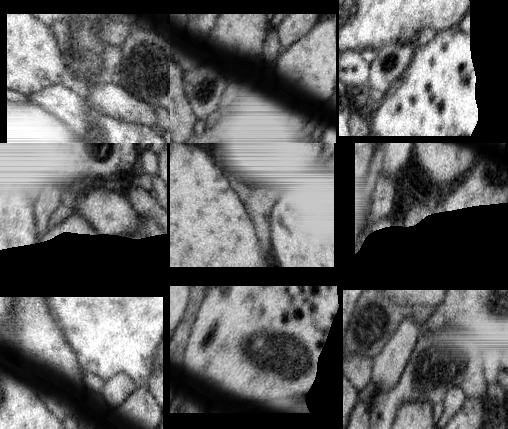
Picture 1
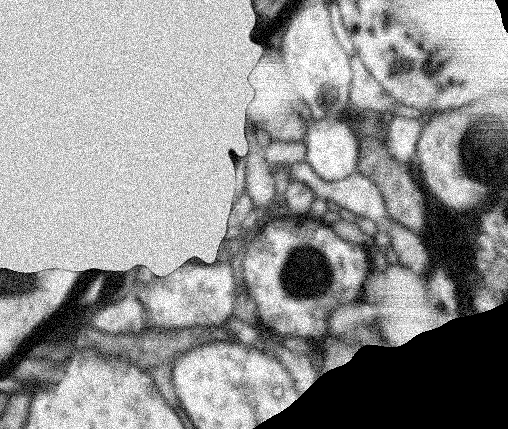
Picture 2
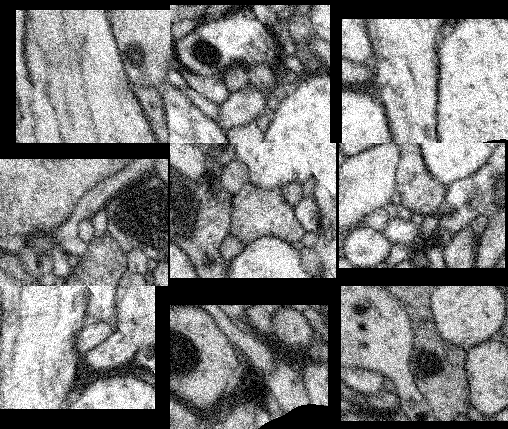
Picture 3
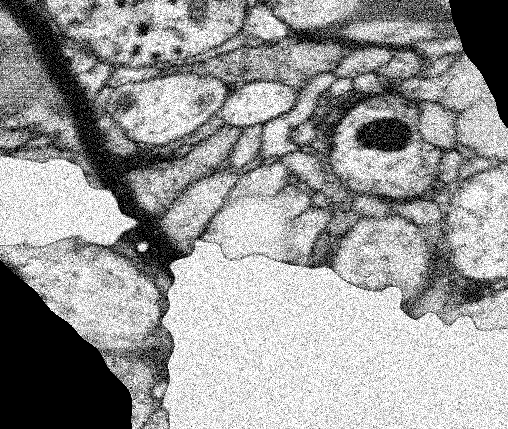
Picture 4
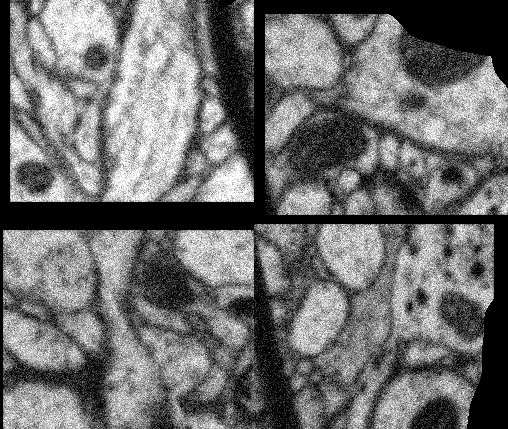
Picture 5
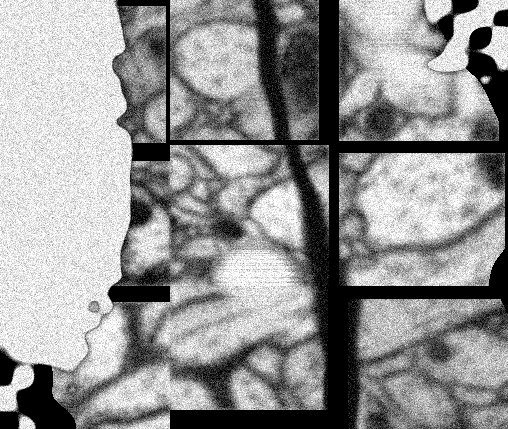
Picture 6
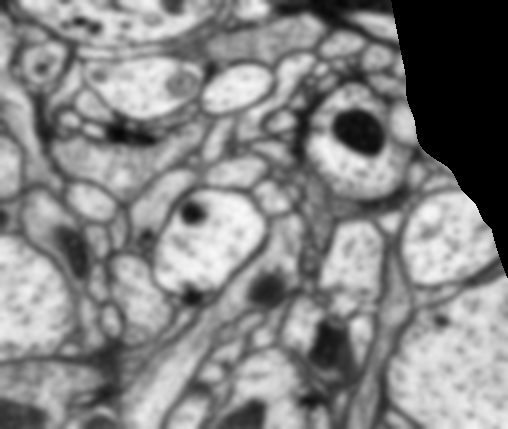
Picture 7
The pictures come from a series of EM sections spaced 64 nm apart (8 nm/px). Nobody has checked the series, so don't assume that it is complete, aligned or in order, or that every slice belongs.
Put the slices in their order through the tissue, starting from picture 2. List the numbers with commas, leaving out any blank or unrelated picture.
2, 7, 4, 1, 5, 6, 3

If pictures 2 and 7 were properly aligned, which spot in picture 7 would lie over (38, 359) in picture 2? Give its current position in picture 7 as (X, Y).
(359, 387)

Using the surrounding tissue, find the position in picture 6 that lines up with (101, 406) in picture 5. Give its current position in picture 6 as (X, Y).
(177, 367)

